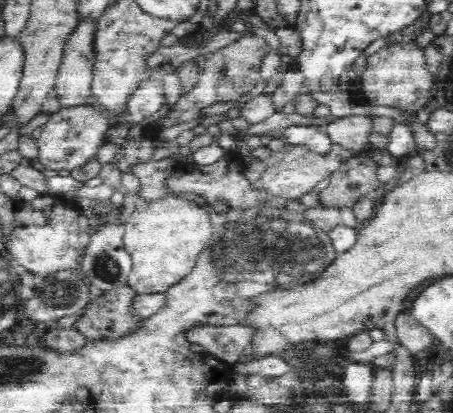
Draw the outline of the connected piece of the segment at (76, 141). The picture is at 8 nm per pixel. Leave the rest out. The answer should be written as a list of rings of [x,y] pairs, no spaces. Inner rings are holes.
[[[84,104],[63,108],[50,116],[50,120],[42,126],[40,138],[35,140],[38,146],[37,160],[48,169],[67,173],[95,158],[97,149],[105,144],[105,132],[108,128],[110,127],[106,118],[94,107]]]

